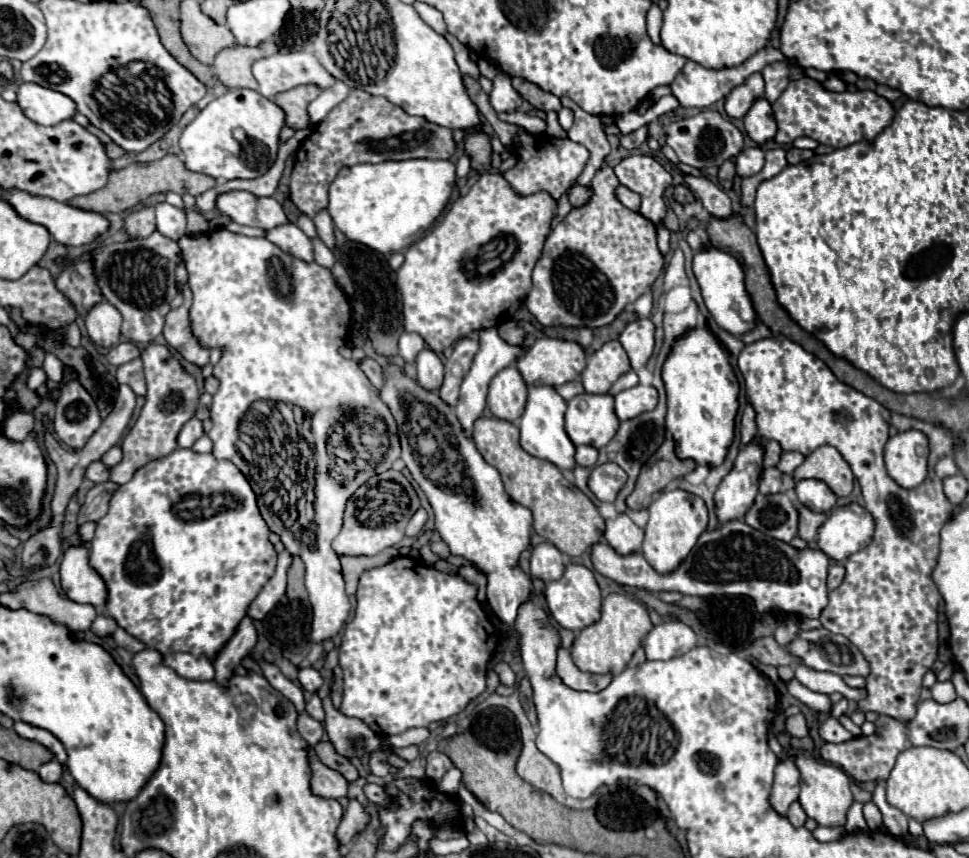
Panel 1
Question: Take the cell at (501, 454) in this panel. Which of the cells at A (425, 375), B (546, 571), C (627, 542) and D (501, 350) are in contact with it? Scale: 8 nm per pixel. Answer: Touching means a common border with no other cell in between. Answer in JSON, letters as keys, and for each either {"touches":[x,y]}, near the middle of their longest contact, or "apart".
{"A":"apart","B":{"touches":[556,547]},"C":{"touches":[603,530]},"D":{"touches":[474,423]}}

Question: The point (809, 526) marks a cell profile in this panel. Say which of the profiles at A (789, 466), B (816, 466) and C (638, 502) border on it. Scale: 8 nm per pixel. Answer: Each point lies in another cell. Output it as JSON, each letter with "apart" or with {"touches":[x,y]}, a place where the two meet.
{"A":"apart","B":"apart","C":"apart"}

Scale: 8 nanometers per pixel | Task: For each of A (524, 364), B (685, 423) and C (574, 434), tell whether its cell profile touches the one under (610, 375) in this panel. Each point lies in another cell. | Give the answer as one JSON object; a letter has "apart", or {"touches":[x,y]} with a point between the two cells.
{"A":{"touches":[585,366]},"B":"apart","C":{"touches":[596,393]}}

